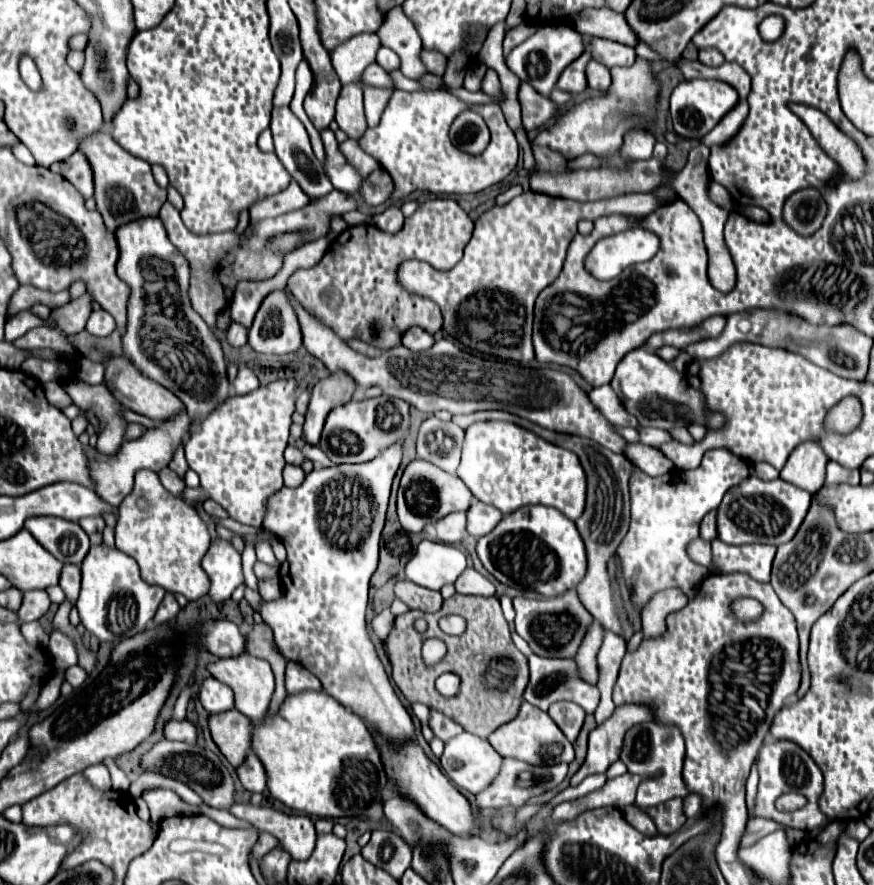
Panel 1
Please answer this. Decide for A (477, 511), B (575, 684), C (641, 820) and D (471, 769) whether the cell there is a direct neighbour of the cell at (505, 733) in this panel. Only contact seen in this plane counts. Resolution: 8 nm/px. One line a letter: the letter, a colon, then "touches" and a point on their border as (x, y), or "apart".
A: apart
B: touches (535, 705)
C: apart
D: touches (495, 749)

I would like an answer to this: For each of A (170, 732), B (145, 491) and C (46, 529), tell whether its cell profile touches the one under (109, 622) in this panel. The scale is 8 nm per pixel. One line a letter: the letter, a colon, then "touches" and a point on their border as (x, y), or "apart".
A: apart
B: touches (139, 569)
C: touches (86, 555)

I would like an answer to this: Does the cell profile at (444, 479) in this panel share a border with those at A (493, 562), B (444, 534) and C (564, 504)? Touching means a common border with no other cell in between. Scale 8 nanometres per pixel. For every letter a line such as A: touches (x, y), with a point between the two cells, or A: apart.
A: apart
B: touches (447, 515)
C: touches (466, 485)

